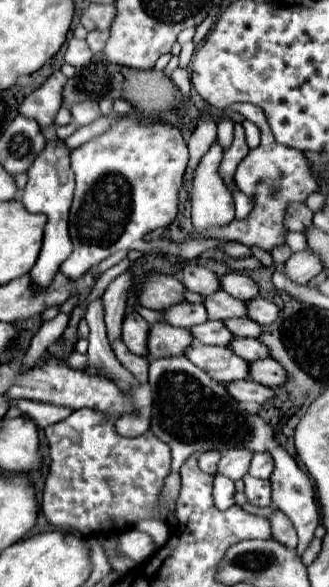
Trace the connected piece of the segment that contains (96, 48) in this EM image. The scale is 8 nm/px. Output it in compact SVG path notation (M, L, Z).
M89 31L87 43L89 43L91 51L93 51L93 53L103 51L103 47L105 47L105 43L107 43L107 37L109 37L107 31Z

